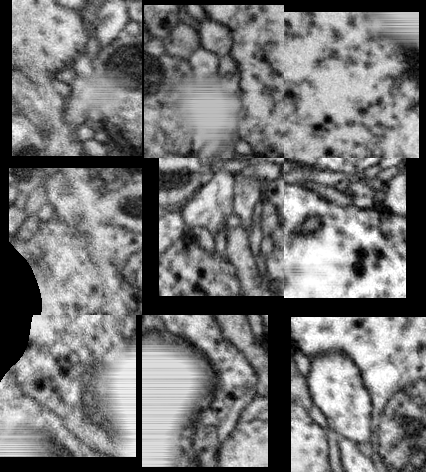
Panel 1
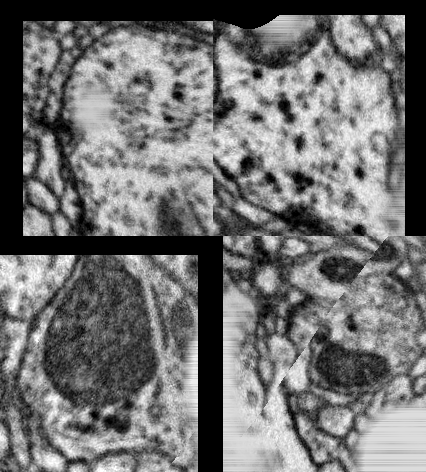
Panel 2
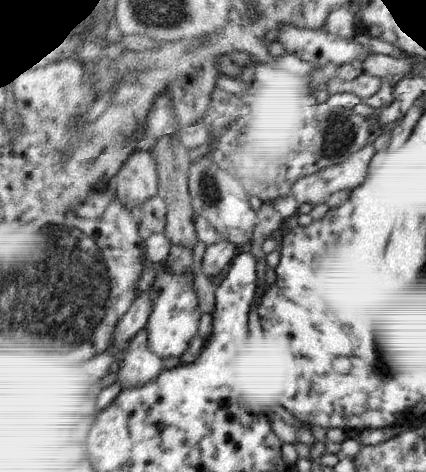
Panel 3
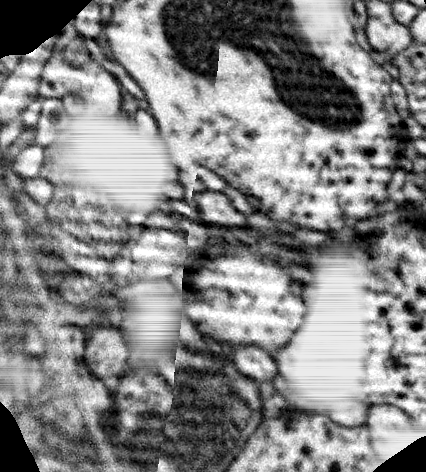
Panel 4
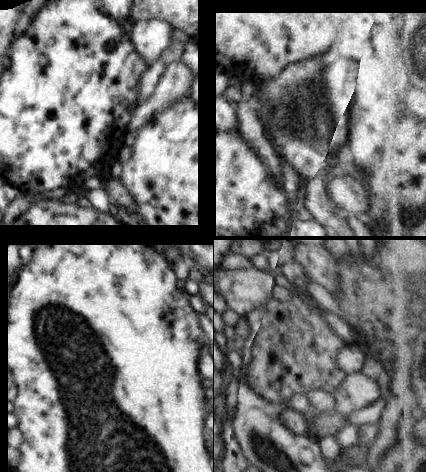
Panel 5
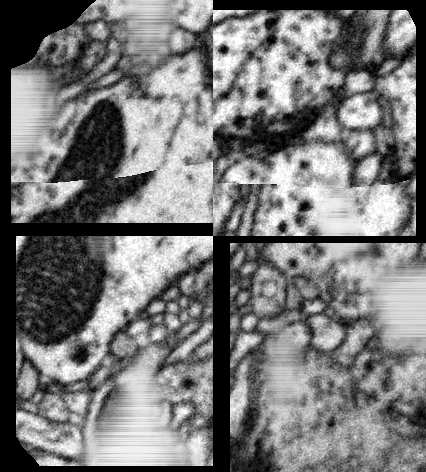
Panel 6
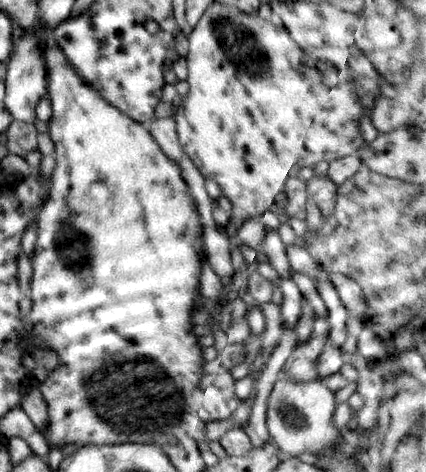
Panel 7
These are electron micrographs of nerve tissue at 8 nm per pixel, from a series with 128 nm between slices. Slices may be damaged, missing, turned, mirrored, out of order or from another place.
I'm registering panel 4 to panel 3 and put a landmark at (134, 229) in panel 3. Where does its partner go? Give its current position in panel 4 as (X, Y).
(138, 361)

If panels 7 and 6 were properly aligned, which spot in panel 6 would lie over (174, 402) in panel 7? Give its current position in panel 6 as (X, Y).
(69, 317)

